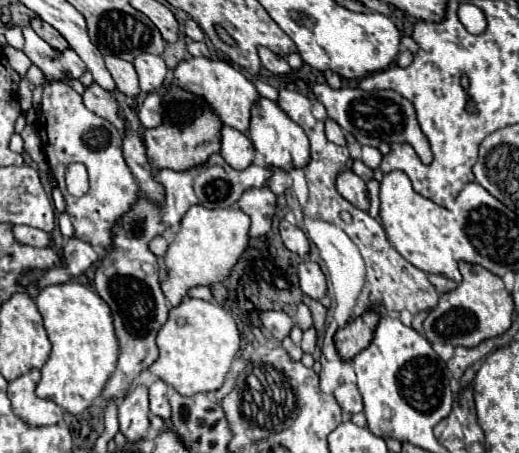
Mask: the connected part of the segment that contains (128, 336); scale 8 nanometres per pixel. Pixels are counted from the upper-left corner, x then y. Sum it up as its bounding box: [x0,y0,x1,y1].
[95,160,271,402]

